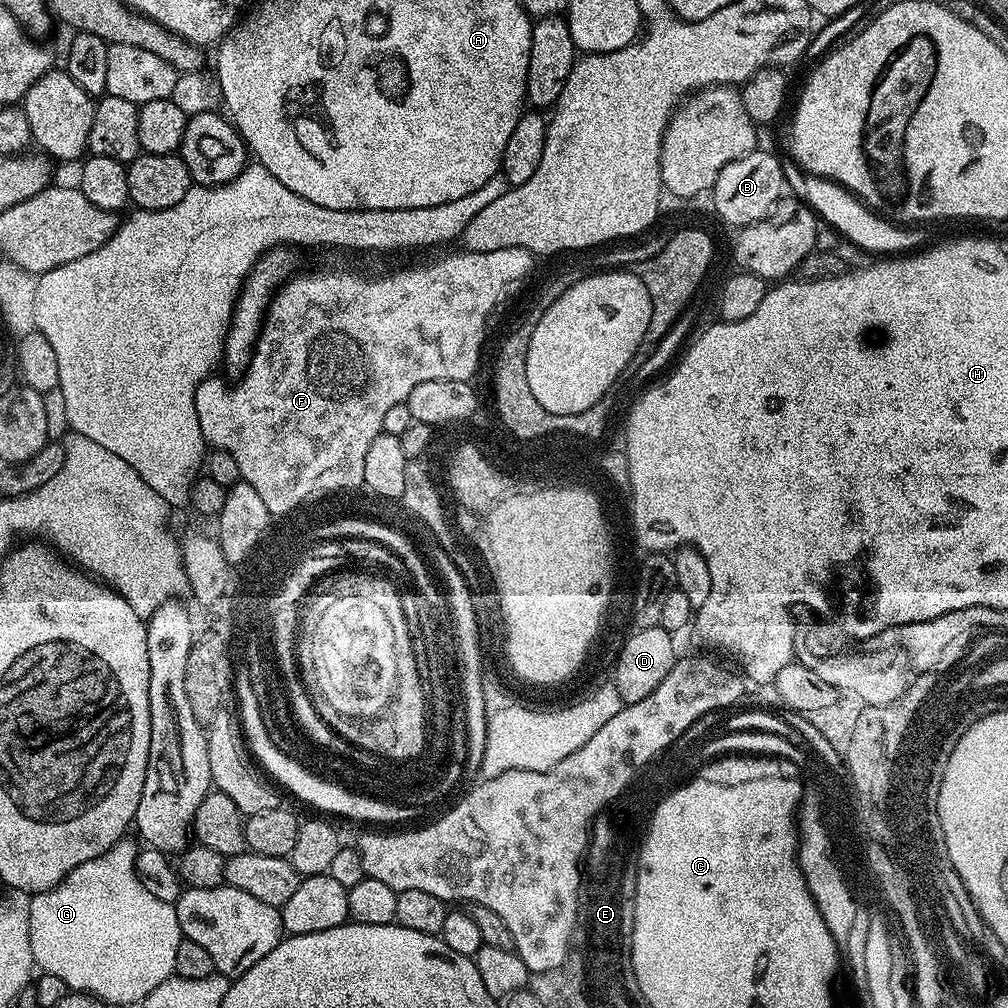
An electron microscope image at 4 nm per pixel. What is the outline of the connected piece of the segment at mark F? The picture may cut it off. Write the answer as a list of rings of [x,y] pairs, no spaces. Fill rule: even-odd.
[[[507,249],[489,252],[457,250],[449,256],[440,256],[429,264],[416,264],[405,272],[396,272],[393,276],[367,276],[364,272],[308,272],[305,276],[293,275],[287,284],[281,284],[280,291],[273,296],[250,366],[238,383],[228,389],[229,381],[213,374],[196,387],[194,406],[198,410],[198,426],[204,435],[205,445],[230,453],[234,462],[238,462],[242,480],[255,488],[273,516],[278,518],[299,511],[304,504],[322,499],[327,492],[344,492],[347,488],[356,487],[359,489],[364,482],[370,442],[374,442],[374,438],[378,438],[383,432],[383,419],[390,406],[405,403],[410,390],[414,390],[414,386],[419,386],[422,382],[473,379],[472,375],[480,364],[480,347],[484,344],[484,327],[488,324],[488,315],[495,310],[500,295],[515,280],[520,280],[533,271],[528,257],[524,252]]]

